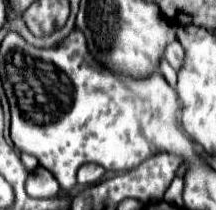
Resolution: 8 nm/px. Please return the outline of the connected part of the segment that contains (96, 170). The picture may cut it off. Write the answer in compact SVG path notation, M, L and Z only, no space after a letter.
M82 165L78 171L78 183L80 185L94 185L104 177L104 169L100 165Z

